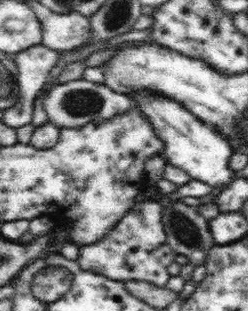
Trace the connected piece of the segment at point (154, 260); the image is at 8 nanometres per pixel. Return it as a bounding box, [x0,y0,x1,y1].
[78,200,177,287]

